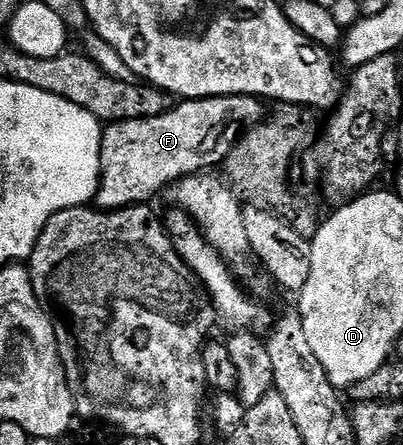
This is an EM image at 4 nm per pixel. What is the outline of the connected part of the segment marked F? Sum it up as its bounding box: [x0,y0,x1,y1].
[94,97,265,211]

